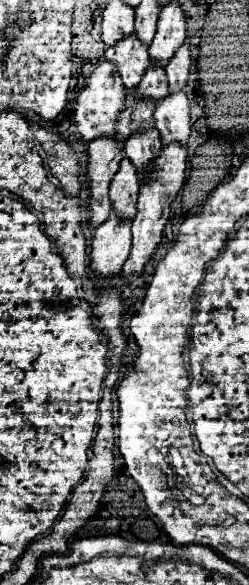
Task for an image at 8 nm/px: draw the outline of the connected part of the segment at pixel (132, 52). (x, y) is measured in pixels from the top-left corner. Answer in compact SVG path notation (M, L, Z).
M135 34L131 38L123 38L123 42L107 48L105 60L109 60L117 68L117 74L121 76L125 90L135 90L137 84L141 82L145 70L149 68L147 46L143 46Z

